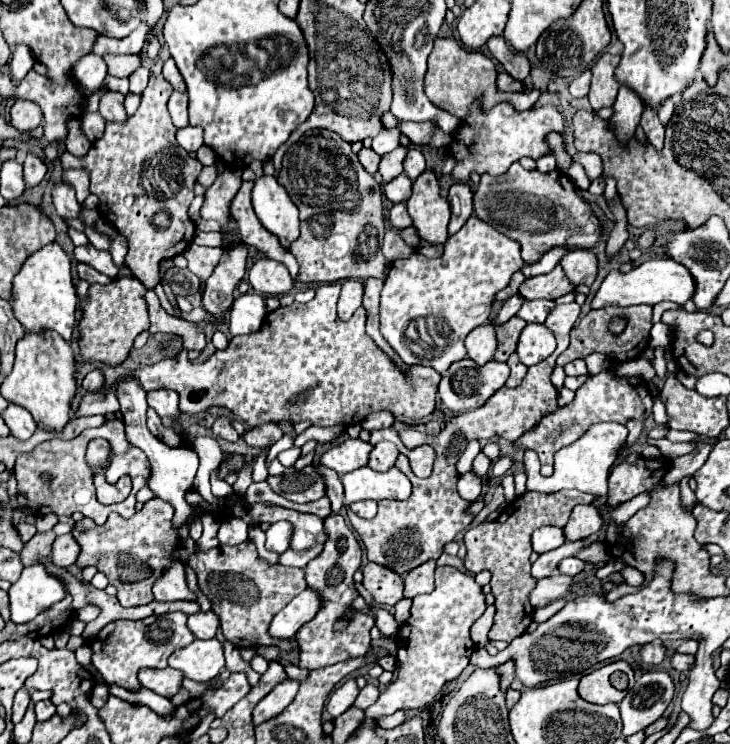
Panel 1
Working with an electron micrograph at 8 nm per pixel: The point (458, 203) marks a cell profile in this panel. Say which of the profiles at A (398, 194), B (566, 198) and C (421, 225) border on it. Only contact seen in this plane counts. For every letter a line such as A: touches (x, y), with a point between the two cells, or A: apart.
A: apart
B: touches (472, 203)
C: touches (450, 215)

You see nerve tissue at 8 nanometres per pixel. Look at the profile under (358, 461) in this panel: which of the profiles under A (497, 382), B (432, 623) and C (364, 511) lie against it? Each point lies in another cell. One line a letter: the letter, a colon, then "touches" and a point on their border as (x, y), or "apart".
A: apart
B: apart
C: apart

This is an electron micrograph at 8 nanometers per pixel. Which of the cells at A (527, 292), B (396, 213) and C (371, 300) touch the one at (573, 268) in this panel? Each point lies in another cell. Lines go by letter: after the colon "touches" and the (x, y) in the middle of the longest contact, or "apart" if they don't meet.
A: touches (566, 275)
B: apart
C: apart

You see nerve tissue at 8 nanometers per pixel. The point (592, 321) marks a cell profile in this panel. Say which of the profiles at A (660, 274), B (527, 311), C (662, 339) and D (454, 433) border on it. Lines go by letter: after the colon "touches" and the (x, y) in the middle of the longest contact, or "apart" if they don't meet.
A: touches (623, 306)
B: apart
C: touches (650, 335)
D: touches (568, 344)

